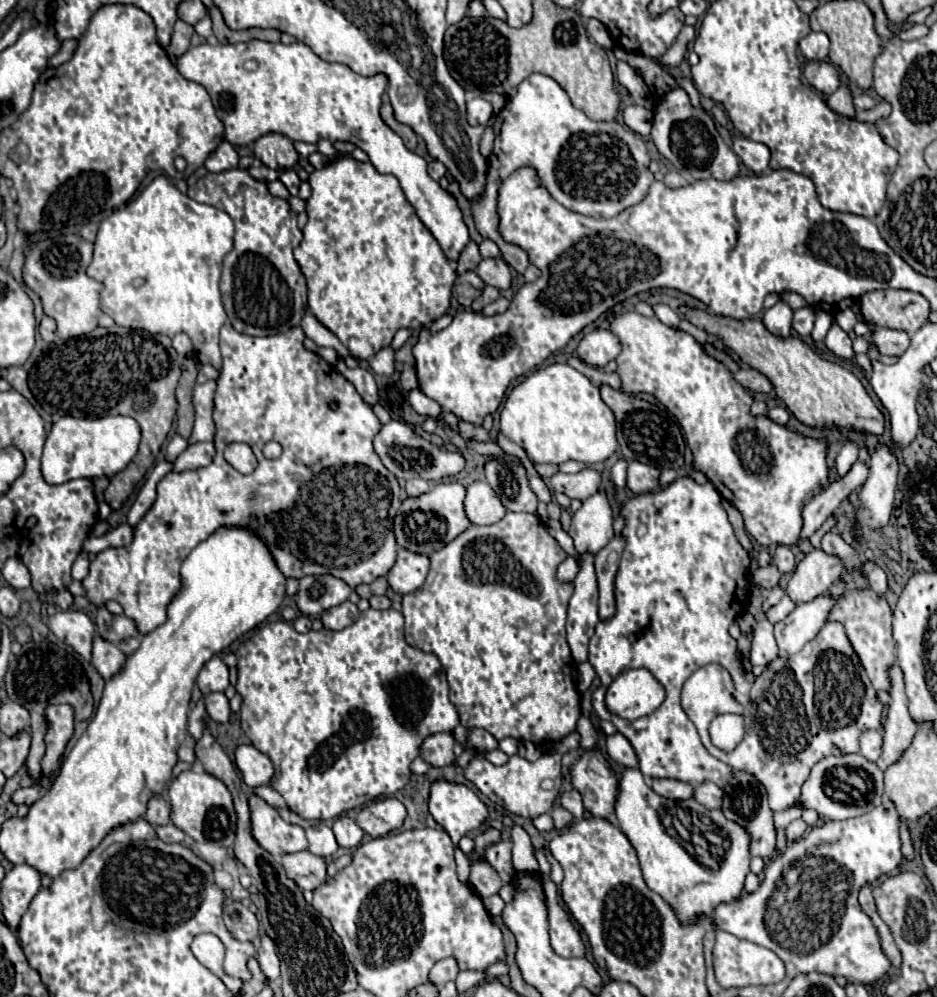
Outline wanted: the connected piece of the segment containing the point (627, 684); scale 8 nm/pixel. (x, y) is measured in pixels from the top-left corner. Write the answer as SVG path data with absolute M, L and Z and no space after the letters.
M624 670L606 690L606 706L620 718L642 718L664 702L664 688L644 670Z

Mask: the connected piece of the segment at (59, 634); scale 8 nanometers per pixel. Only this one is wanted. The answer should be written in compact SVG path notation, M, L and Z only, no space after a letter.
M60 610L48 618L48 628L54 636L72 646L80 656L90 660L92 640L94 640L94 622L82 610Z

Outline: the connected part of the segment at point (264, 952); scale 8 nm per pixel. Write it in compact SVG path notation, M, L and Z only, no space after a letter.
M262 934L262 942L258 948L258 962L260 962L260 968L268 980L280 978L280 960L276 956L276 946L266 934Z

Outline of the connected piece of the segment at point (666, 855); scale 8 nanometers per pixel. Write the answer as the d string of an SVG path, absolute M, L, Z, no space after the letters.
M624 770L620 776L620 794L616 802L616 820L620 830L634 846L644 882L650 890L658 892L676 912L678 920L686 926L694 924L700 916L712 916L714 908L722 902L732 902L742 894L744 878L750 872L750 840L748 832L740 828L740 856L718 858L718 868L706 868L698 864L664 828L664 818L690 818L690 800L668 800L656 794L646 782L640 770Z

